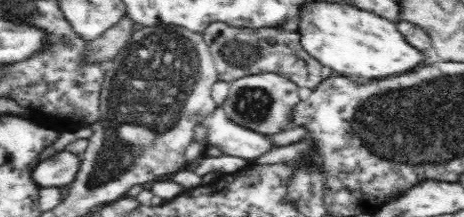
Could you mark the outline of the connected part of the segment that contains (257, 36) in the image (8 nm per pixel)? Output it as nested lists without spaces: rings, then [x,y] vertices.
[[[214,20],[205,27],[201,34],[209,46],[210,53],[215,61],[218,79],[220,80],[231,82],[248,74],[267,71],[278,73],[291,79],[294,83],[298,84],[298,87],[307,87],[310,89],[316,87],[323,80],[322,69],[324,69],[324,66],[301,48],[299,35],[296,31],[287,31],[280,26],[255,28],[234,27],[224,21]]]

